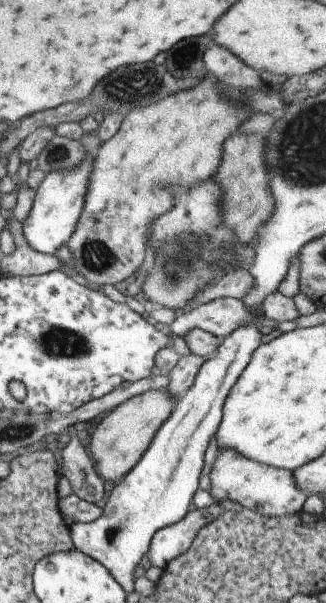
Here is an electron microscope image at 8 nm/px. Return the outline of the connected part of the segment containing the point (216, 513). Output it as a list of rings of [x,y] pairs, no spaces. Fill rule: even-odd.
[[[217,501],[202,509],[187,511],[176,523],[156,530],[146,552],[149,562],[162,569],[170,560],[183,554],[198,530],[220,517],[225,511]]]

